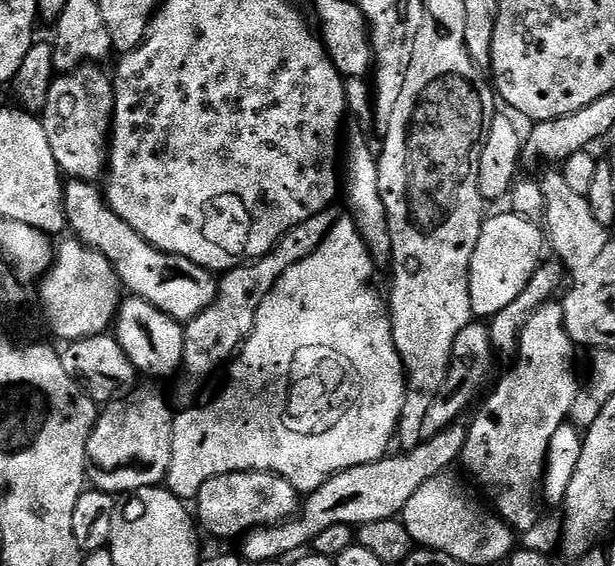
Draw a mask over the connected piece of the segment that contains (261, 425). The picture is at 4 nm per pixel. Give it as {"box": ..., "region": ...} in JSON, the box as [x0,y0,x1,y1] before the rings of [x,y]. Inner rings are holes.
{"box":[164,217,408,501],"region":[[[349,217],[335,218],[332,229],[328,233],[328,237],[324,237],[324,241],[320,245],[320,249],[316,249],[316,253],[312,253],[307,259],[301,259],[296,265],[289,267],[284,274],[280,277],[280,281],[276,281],[276,285],[268,293],[268,297],[264,297],[262,303],[257,304],[256,307],[256,325],[252,329],[252,333],[247,337],[245,343],[241,346],[239,351],[242,351],[238,355],[238,360],[230,367],[230,379],[222,392],[215,394],[209,401],[214,404],[214,407],[210,405],[210,411],[202,411],[198,405],[191,406],[190,411],[178,411],[174,416],[174,428],[172,429],[172,465],[168,465],[168,473],[164,480],[164,487],[167,491],[170,491],[176,496],[176,498],[183,501],[190,501],[197,496],[198,490],[204,485],[210,478],[216,477],[214,471],[220,471],[222,474],[230,474],[232,471],[230,467],[244,467],[247,471],[269,471],[272,467],[273,474],[278,474],[282,478],[286,478],[292,486],[299,493],[309,493],[320,489],[322,485],[333,475],[340,474],[342,470],[352,469],[356,465],[368,465],[369,463],[379,463],[381,459],[387,458],[388,452],[391,450],[390,442],[393,444],[396,439],[396,432],[398,429],[398,423],[402,420],[402,410],[404,409],[404,401],[406,400],[406,392],[408,390],[408,380],[406,378],[405,370],[402,366],[402,358],[400,353],[396,349],[394,344],[394,338],[392,337],[392,325],[390,324],[390,313],[388,310],[388,303],[385,298],[382,299],[378,296],[378,291],[374,288],[374,270],[376,270],[376,264],[372,256],[368,245],[364,241],[364,237],[360,233],[360,229],[354,220]],[[270,394],[270,399],[274,403],[262,403],[262,395]]]}

